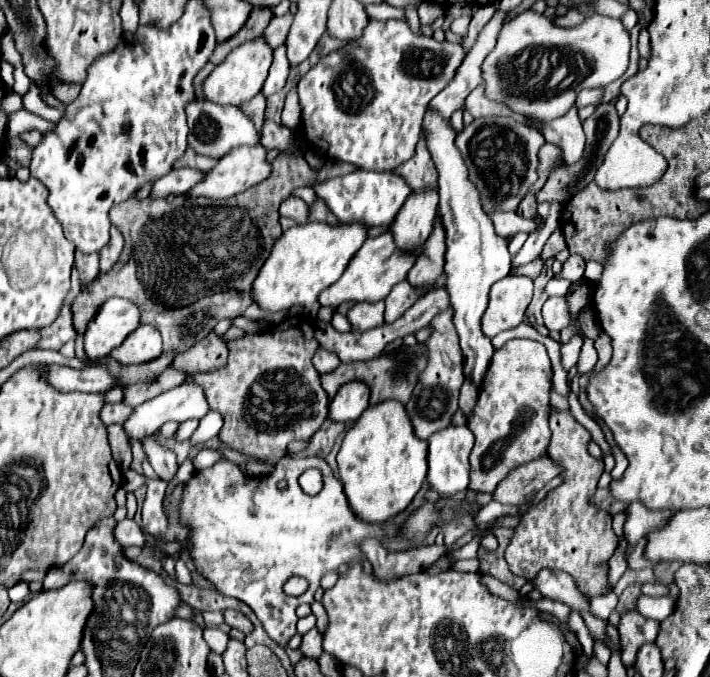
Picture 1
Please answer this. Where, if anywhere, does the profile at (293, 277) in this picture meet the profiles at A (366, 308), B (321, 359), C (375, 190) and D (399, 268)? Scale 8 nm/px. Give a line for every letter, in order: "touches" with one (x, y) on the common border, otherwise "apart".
A: apart
B: apart
C: touches (356, 223)
D: touches (342, 273)

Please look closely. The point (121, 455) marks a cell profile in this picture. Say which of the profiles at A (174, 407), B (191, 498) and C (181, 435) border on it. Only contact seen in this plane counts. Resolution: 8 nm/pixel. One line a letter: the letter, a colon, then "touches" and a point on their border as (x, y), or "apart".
A: touches (125, 432)
B: apart
C: apart

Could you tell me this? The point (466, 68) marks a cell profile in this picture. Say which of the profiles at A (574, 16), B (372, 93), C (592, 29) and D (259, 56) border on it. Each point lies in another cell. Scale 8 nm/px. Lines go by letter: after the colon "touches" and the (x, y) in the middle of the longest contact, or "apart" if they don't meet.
A: apart
B: touches (447, 83)
C: touches (488, 53)
D: apart

